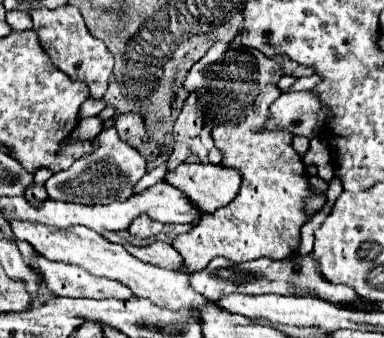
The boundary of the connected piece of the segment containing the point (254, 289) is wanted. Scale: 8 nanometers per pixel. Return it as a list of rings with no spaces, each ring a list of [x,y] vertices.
[[[309,253],[307,257],[295,257],[295,263],[301,265],[299,271],[293,269],[291,259],[283,261],[273,261],[273,259],[255,259],[247,263],[233,263],[225,257],[217,257],[205,267],[203,271],[197,271],[189,277],[189,285],[199,293],[205,295],[207,299],[217,301],[223,295],[231,293],[245,293],[245,295],[265,295],[265,293],[279,293],[279,295],[311,295],[311,297],[321,297],[331,303],[351,303],[351,301],[363,301],[351,287],[347,285],[333,285],[325,281],[317,269],[313,255]]]

